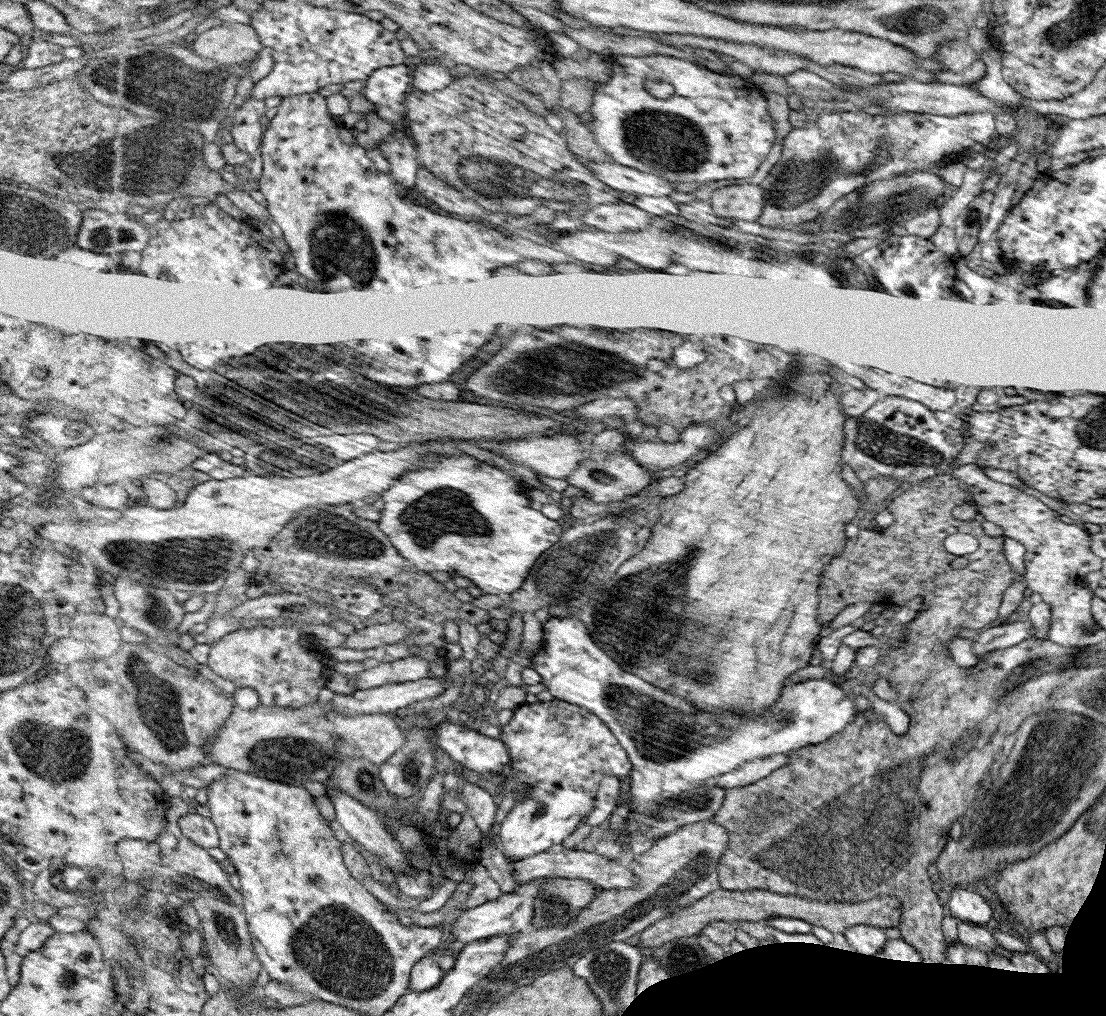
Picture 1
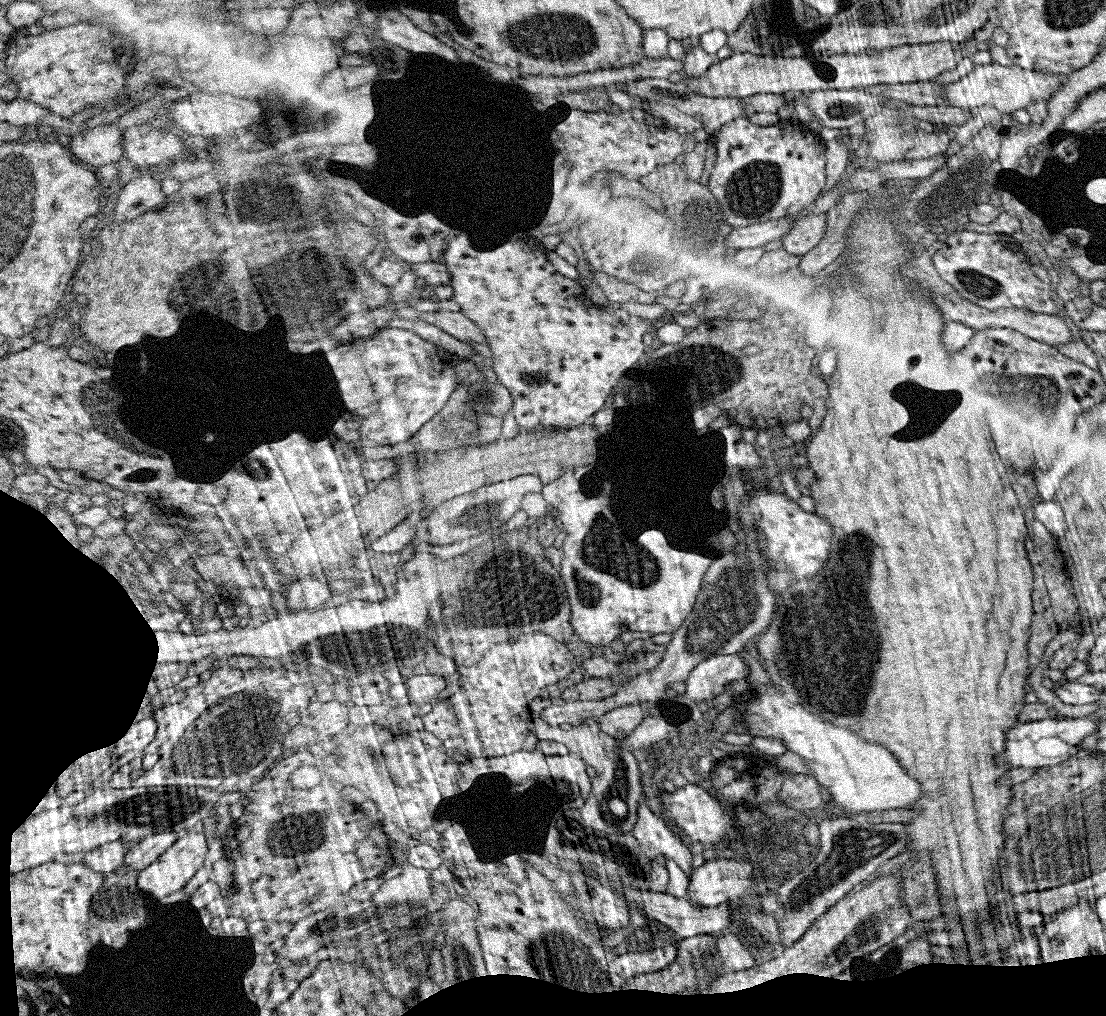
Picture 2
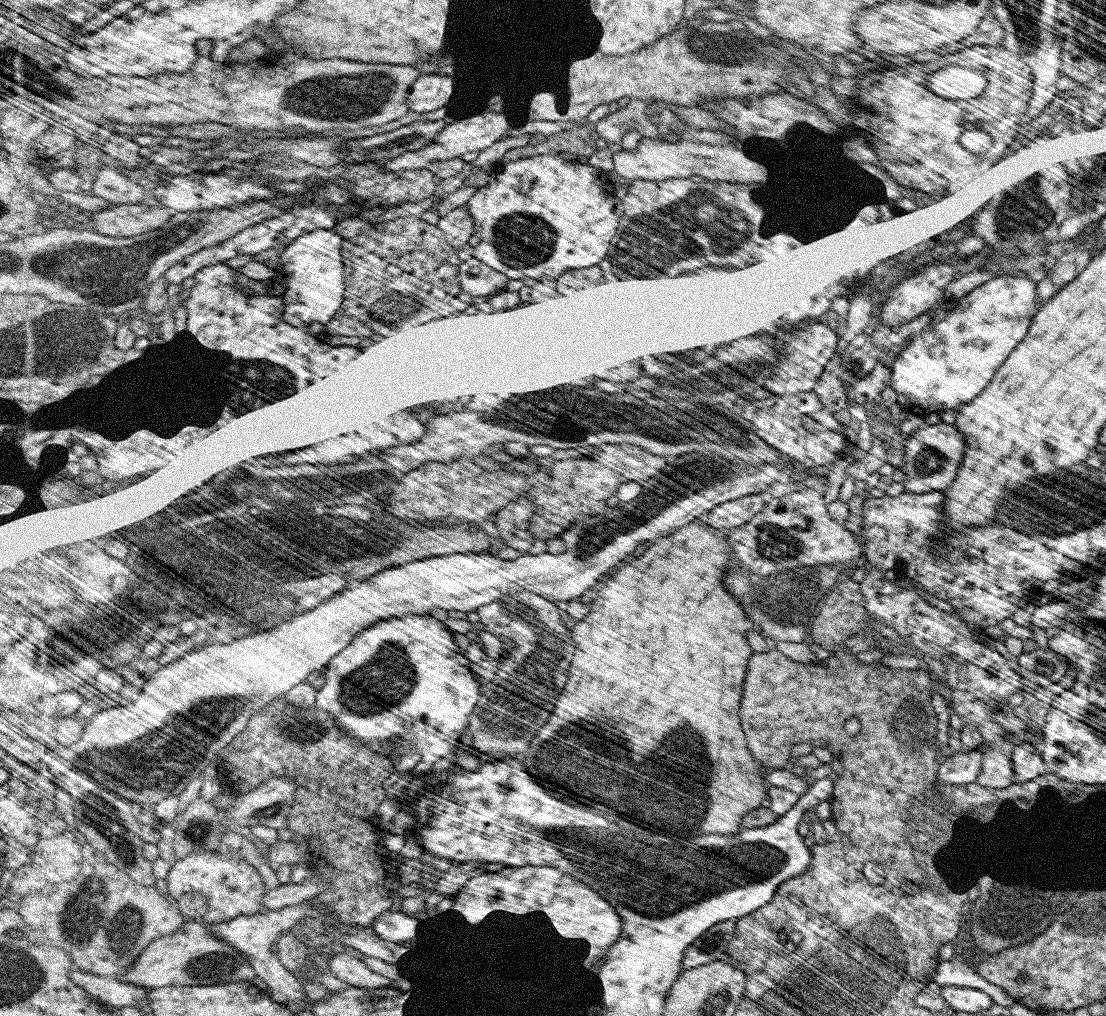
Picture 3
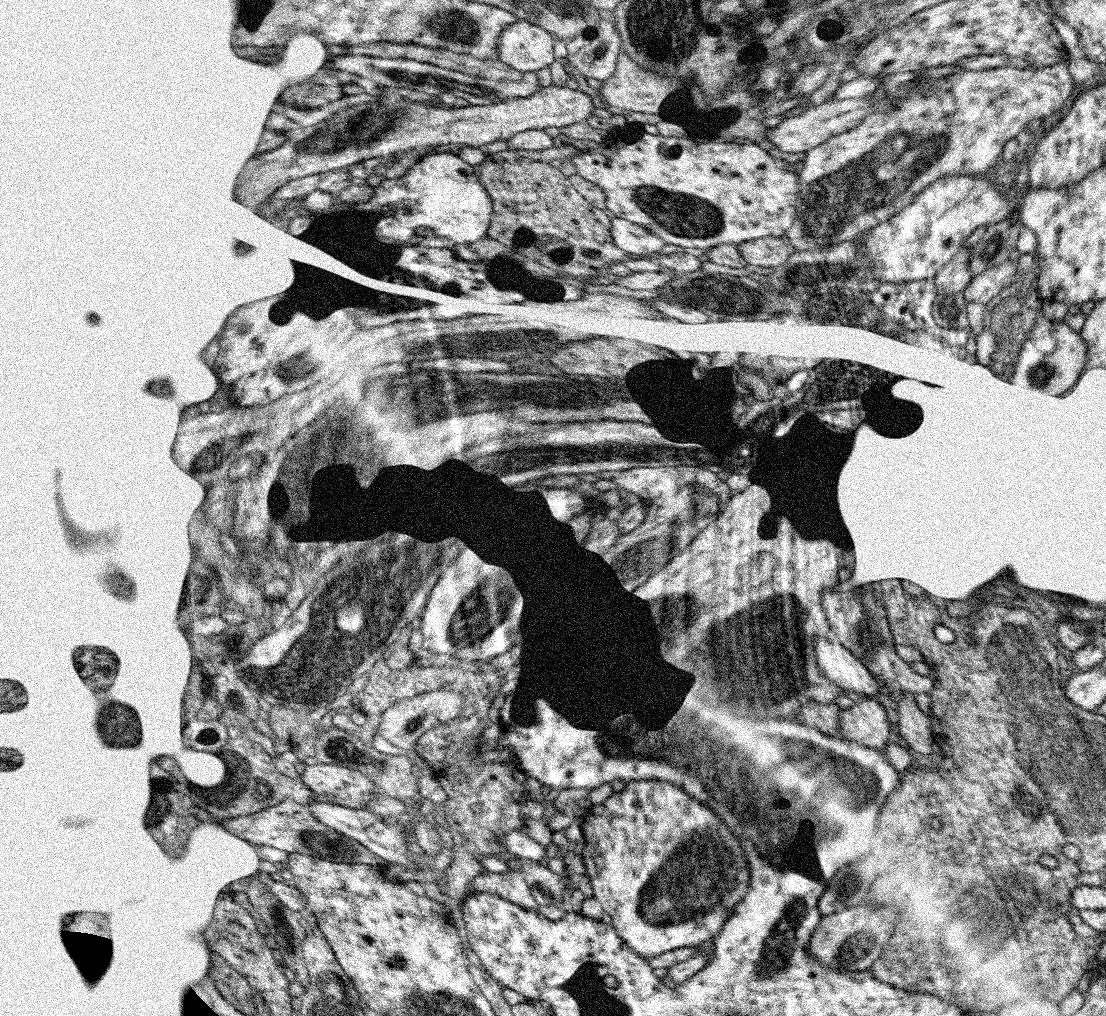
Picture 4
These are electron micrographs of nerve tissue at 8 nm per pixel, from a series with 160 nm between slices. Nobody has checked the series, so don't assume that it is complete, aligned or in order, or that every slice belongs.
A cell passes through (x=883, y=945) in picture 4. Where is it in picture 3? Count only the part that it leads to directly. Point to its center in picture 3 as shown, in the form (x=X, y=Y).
(x=706, y=1000)

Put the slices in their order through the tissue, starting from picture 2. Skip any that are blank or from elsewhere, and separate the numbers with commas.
2, 1, 3, 4

